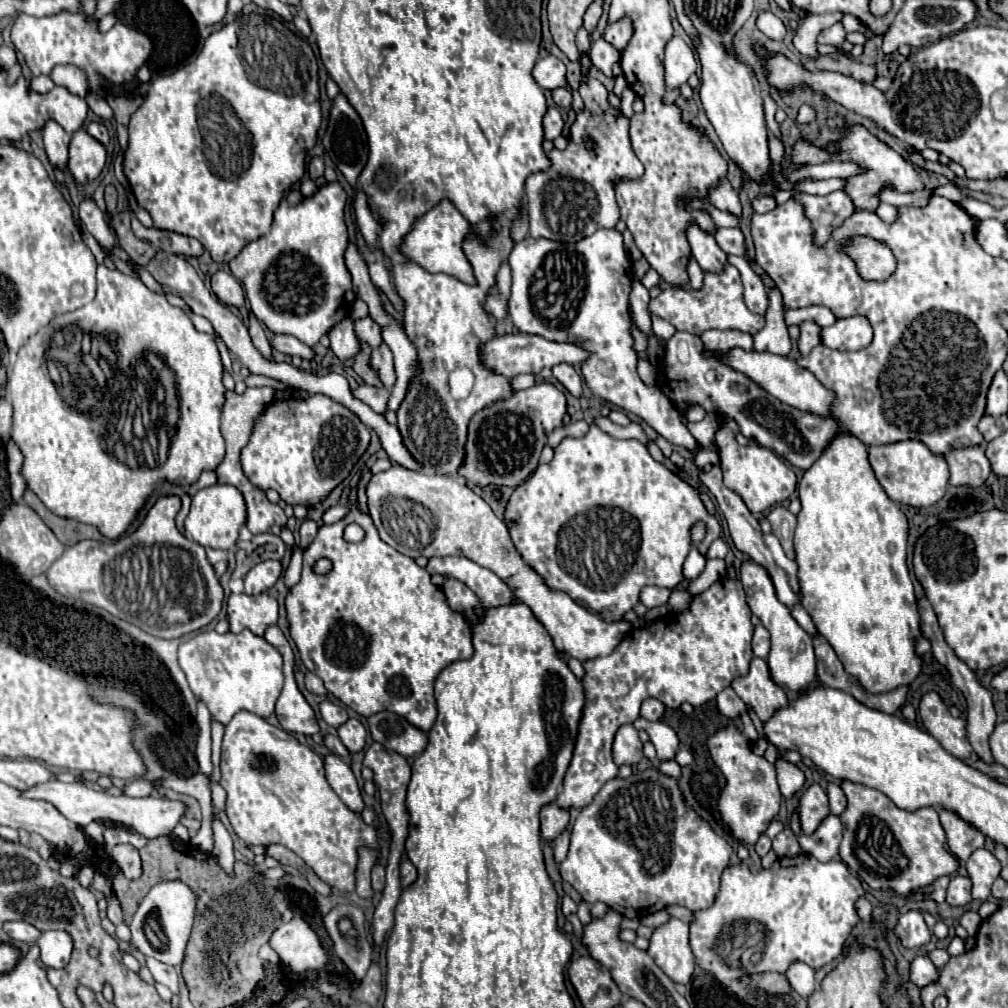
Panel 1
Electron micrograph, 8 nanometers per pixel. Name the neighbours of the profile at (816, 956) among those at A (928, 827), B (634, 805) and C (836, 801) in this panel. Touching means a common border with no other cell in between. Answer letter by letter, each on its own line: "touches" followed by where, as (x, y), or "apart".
A: touches (848, 867)
B: touches (715, 894)
C: apart

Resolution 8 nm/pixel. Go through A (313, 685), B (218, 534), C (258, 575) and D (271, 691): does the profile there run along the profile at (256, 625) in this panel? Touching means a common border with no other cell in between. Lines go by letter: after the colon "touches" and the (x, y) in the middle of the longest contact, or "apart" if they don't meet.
A: apart
B: apart
C: touches (254, 594)
D: touches (249, 631)

